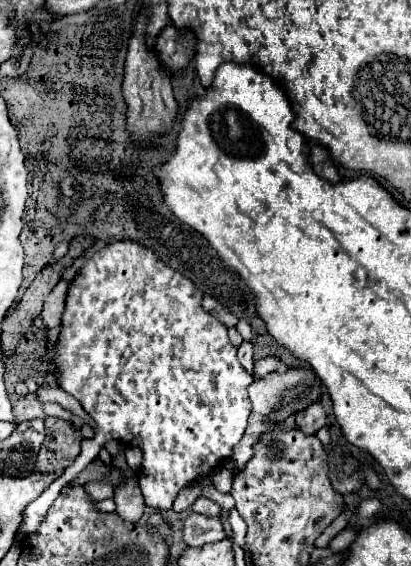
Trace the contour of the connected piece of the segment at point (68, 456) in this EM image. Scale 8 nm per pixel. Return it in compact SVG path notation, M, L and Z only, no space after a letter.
M59 417L45 419L45 439L37 455L37 471L47 473L55 469L69 467L81 451L81 431L75 429L69 421Z

